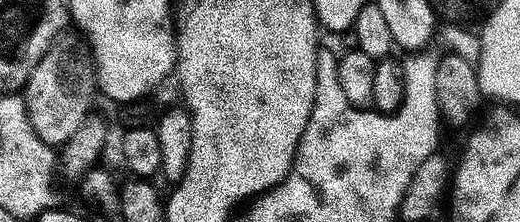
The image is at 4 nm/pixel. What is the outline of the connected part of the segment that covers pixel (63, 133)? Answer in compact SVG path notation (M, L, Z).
M63 34L51 47L50 51L41 59L40 65L36 67L30 78L30 82L24 88L24 98L28 117L32 121L32 129L36 129L36 137L44 141L49 147L61 149L68 141L72 141L75 133L79 132L87 118L92 114L90 106L94 103L94 95L98 91L98 80L96 78L97 68L94 65L93 52L86 41L77 34Z

